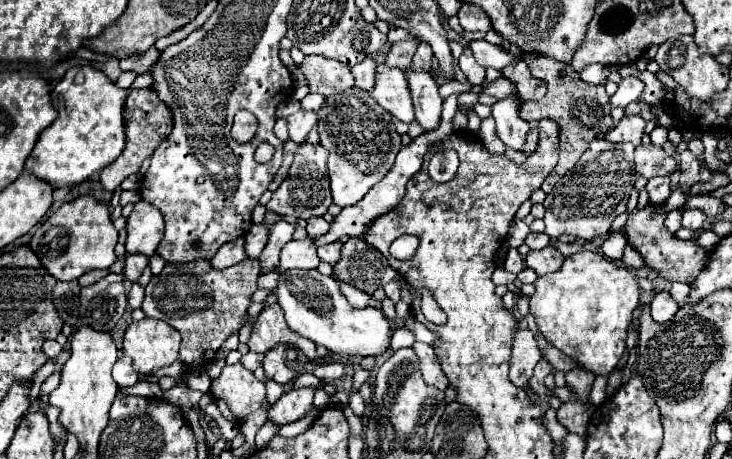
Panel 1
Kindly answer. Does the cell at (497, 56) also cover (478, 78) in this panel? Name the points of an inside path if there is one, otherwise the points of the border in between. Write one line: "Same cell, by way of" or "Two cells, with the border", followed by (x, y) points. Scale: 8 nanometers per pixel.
Two cells, with the border (467, 44), (470, 47), (470, 50), (473, 52), (473, 57), (477, 60), (477, 63), (486, 68)

